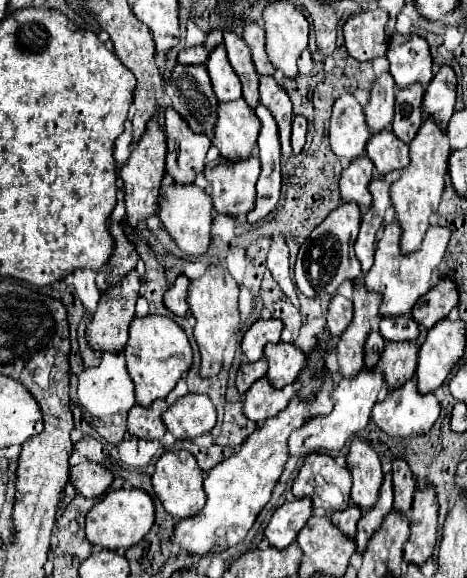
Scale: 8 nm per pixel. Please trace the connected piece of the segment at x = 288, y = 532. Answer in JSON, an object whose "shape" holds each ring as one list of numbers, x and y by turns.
{"shape":[[296,499,286,501,282,507,276,509,272,515,264,535,270,545,276,549,286,549,300,533,300,529,306,525,306,521,312,515,312,503,310,499]]}

